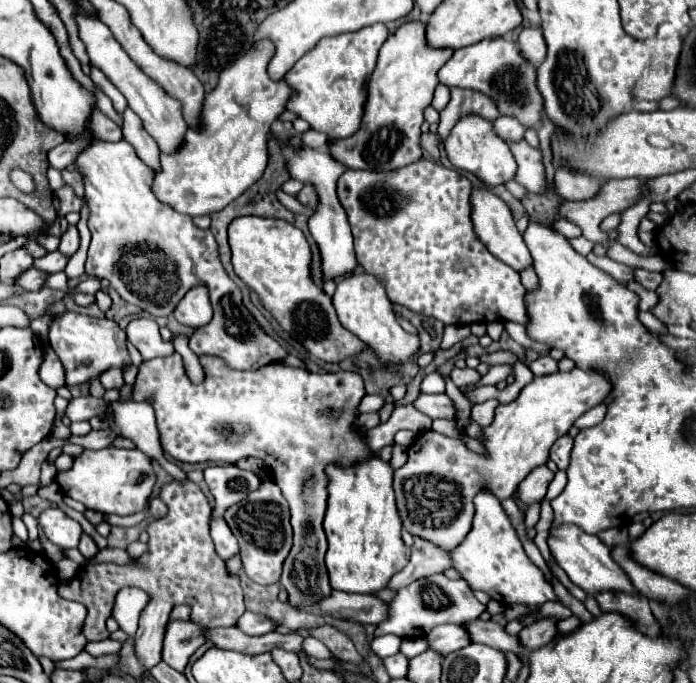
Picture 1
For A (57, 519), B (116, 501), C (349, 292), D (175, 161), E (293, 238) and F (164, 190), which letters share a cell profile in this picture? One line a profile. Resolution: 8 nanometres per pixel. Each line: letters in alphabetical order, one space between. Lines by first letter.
A
B
C
D F
E

